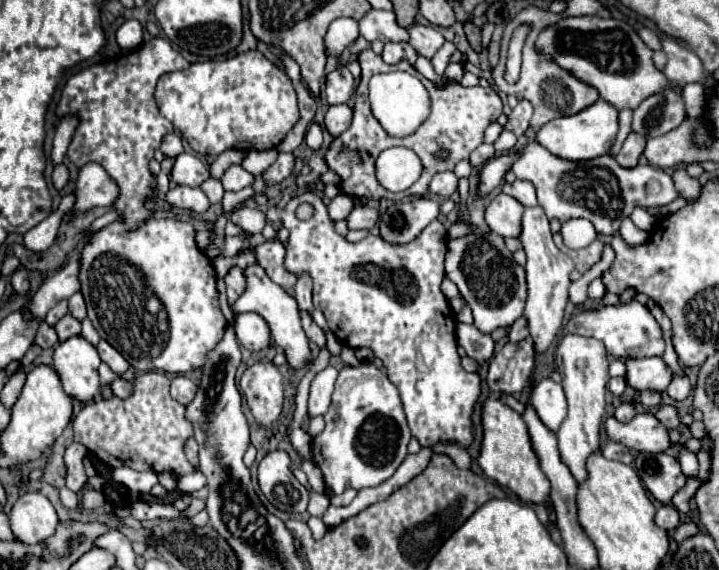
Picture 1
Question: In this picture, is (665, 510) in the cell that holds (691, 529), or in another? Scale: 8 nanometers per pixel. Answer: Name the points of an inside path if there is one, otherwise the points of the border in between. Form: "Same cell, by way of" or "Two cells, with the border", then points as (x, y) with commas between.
Two cells, with the border (672, 534), (681, 525), (681, 522), (683, 520)

